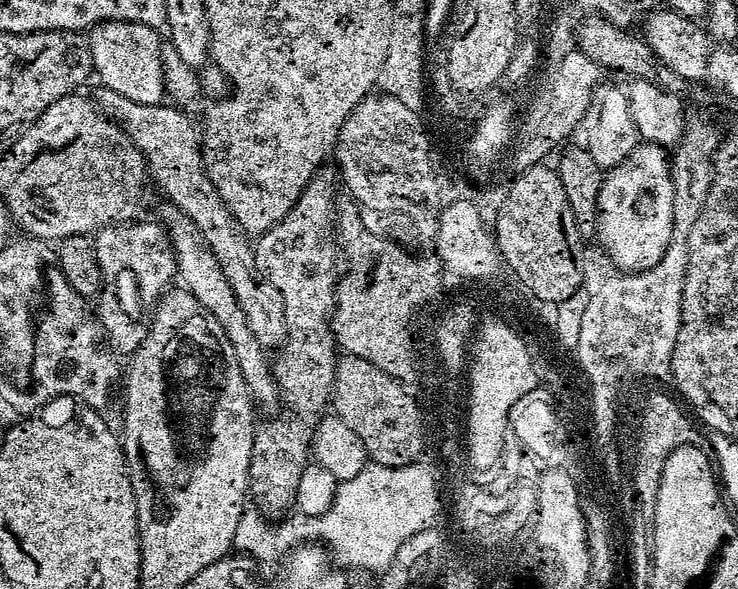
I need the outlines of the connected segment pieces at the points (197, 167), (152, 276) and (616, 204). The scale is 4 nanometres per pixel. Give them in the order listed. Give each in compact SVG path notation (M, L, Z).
M100 86L97 89L96 96L94 95L96 107L108 119L123 127L124 133L144 156L154 184L172 199L169 200L171 207L182 210L182 214L186 214L194 222L194 226L198 226L204 243L214 254L218 266L222 266L222 274L226 274L234 290L234 298L238 306L242 306L252 333L264 346L276 343L279 345L286 336L282 294L278 286L258 274L256 253L249 237L228 213L228 207L222 202L218 190L204 171L204 155L200 153L202 136L197 125L196 128L192 125L192 120L186 113L171 108L171 103L130 102L130 98L122 98L122 94L109 88Z
M159 222L144 223L105 224L94 236L102 281L98 293L98 323L107 343L116 344L117 353L131 354L139 348L144 335L148 333L146 317L155 309L160 297L173 283L171 280L175 281L178 276L176 251L172 249L167 229Z
M641 143L622 163L607 169L598 194L595 235L612 259L613 269L636 273L652 268L672 240L675 182L669 153L661 145Z

